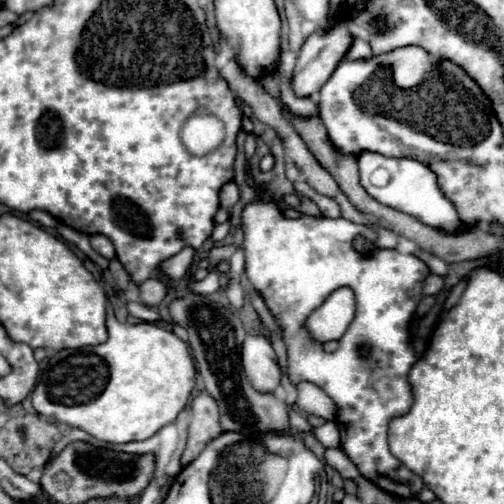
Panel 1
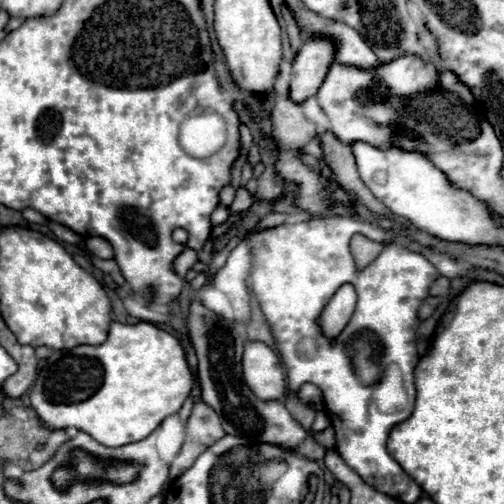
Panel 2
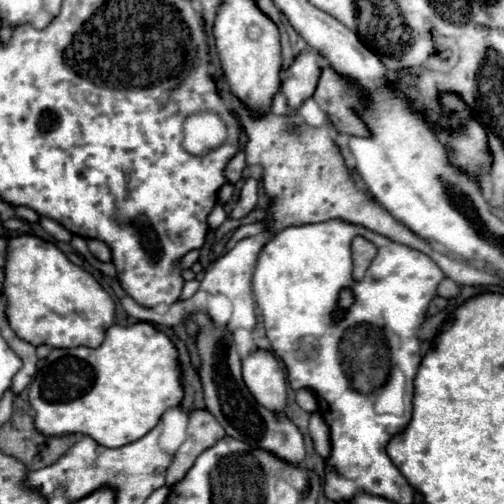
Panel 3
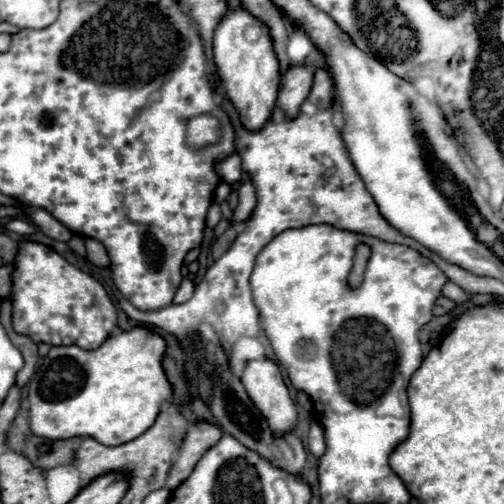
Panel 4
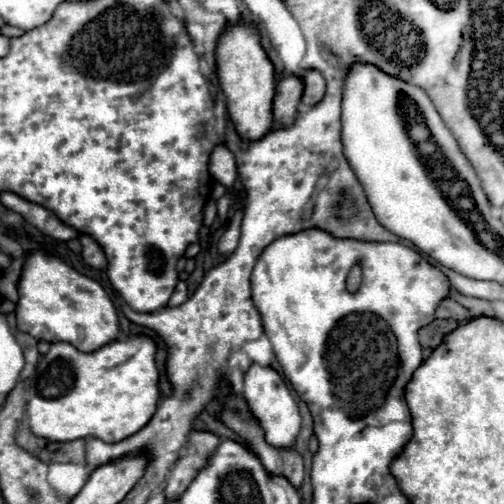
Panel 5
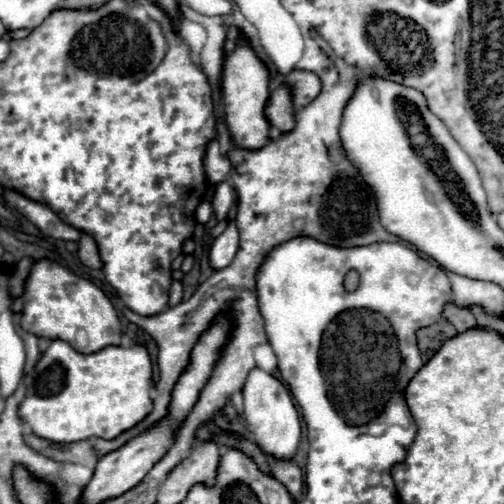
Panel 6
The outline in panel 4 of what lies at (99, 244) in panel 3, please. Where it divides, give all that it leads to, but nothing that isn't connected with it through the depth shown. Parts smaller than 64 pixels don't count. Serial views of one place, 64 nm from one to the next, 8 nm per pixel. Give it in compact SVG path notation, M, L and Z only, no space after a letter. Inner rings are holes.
M85 238L85 247L92 264L96 264L96 266L108 266L110 264L108 252L106 252L106 248L98 240Z

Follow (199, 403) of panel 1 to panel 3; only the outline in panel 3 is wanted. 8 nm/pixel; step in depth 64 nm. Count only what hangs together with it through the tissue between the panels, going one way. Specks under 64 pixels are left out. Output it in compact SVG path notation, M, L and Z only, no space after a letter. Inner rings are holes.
M192 410L188 418L188 436L184 444L174 454L174 460L166 472L166 486L176 484L186 476L186 472L192 468L194 460L210 446L214 446L220 438L226 436L224 428L220 428L220 422L208 412L208 410Z

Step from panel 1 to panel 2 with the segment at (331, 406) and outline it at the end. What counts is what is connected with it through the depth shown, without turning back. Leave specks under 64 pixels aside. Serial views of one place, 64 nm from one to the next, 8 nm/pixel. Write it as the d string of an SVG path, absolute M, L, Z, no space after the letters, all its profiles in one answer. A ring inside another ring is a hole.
M304 384L300 390L298 390L298 400L302 406L310 406L318 412L324 410L324 394L320 392L320 388L316 386L310 386L310 384Z

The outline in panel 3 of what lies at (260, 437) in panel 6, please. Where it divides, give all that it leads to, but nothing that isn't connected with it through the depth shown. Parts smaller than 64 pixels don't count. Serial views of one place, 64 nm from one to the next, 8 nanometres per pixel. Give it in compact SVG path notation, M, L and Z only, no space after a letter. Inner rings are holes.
M258 348L250 352L242 360L242 376L258 404L286 414L286 374L270 350Z

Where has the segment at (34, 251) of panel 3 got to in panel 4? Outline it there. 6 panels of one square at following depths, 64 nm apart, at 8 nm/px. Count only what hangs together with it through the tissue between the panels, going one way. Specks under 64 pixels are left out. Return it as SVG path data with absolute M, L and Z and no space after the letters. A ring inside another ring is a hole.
M22 240L18 244L12 272L12 326L18 334L32 338L36 344L46 342L50 346L80 346L84 350L94 350L116 328L116 308L108 298L104 286L96 282L90 274L68 264L52 248L40 242Z

